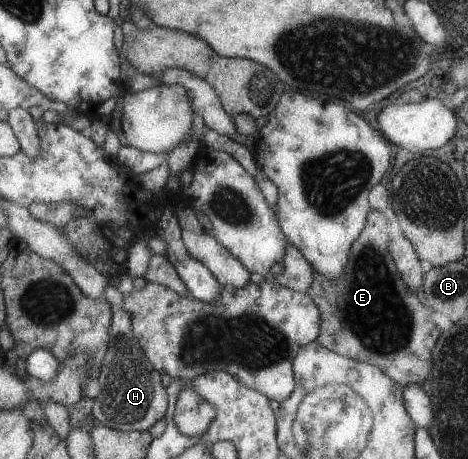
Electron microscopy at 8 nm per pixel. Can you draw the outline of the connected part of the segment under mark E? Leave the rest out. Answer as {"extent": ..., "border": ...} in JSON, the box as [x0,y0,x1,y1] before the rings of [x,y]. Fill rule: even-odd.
{"extent":[305,209,440,388],"border":[[[371,209],[366,215],[366,226],[363,226],[362,233],[355,238],[348,251],[347,266],[343,268],[345,272],[339,276],[339,280],[329,282],[321,274],[315,274],[313,271],[313,280],[305,295],[314,300],[318,311],[321,312],[321,325],[316,342],[343,357],[381,368],[402,388],[405,386],[425,388],[425,384],[430,380],[431,350],[434,349],[440,331],[431,319],[433,311],[423,302],[420,293],[411,292],[407,288],[402,275],[395,267],[394,260],[387,250],[388,233],[385,216],[382,212]]]}

